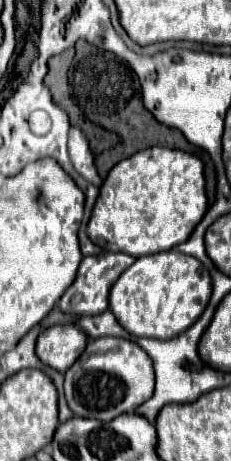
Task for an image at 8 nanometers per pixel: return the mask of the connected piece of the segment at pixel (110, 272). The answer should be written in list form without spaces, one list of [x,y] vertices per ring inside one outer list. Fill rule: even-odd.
[[[100,252],[96,256],[84,256],[84,260],[78,266],[78,274],[64,292],[64,296],[58,300],[58,310],[76,314],[76,316],[96,316],[108,308],[108,292],[112,284],[118,280],[118,276],[134,264],[134,258],[128,254],[116,254],[116,252]]]

